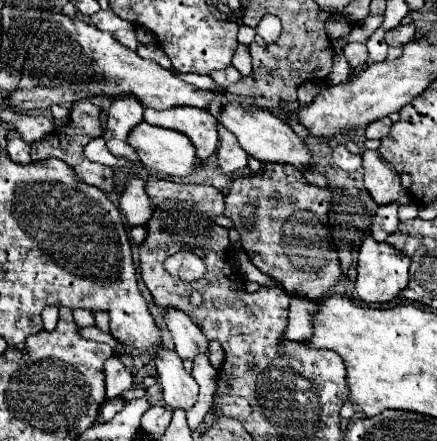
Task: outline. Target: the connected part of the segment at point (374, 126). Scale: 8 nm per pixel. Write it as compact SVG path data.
M380 118L368 126L368 138L384 138L390 134L392 120L390 118Z

